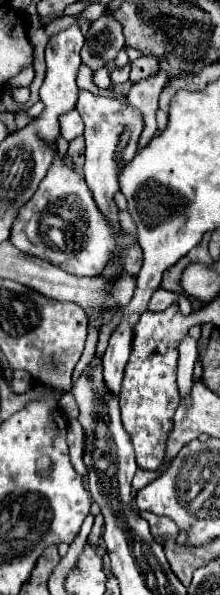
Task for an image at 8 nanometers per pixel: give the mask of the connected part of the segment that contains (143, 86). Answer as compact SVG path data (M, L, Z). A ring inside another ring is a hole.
M160 71L160 73L156 73L156 75L152 75L152 77L148 77L148 79L140 79L140 81L136 81L132 87L130 87L130 91L128 91L128 95L126 95L126 99L128 99L128 103L130 105L134 105L134 107L138 107L140 111L142 111L142 115L144 115L144 131L142 131L142 135L140 135L140 147L144 147L144 145L148 145L148 141L152 139L152 135L156 133L156 109L158 109L158 95L160 95L160 91L162 91L162 87L168 83L168 77L166 77L166 73L164 71Z

